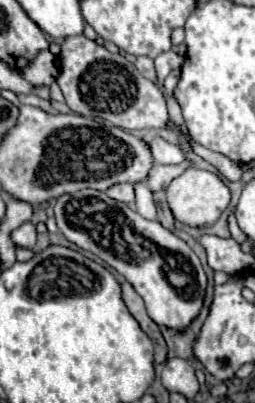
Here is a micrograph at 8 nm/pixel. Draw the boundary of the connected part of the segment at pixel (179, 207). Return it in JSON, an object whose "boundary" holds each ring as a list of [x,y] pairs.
{"boundary":[[[188,168],[184,174],[172,180],[172,184],[166,190],[168,194],[168,206],[174,214],[174,218],[190,228],[210,228],[218,222],[220,214],[228,208],[230,202],[230,190],[228,186],[220,180],[220,176],[198,170],[198,168]]]}

